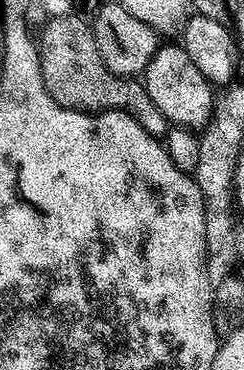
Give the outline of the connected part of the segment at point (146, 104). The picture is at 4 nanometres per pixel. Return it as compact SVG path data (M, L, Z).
M75 16L50 18L38 34L41 79L45 83L45 91L49 91L52 99L66 109L78 109L92 115L100 111L118 109L129 114L137 123L141 123L141 127L145 127L145 131L149 131L149 135L160 139L166 138L169 128L168 119L165 115L161 115L157 103L153 103L153 99L149 99L149 91L143 86L142 80L135 77L122 77L109 71L109 67L105 67L105 63L101 59L101 51L97 51L97 39L92 22L88 18L86 21L83 17Z

